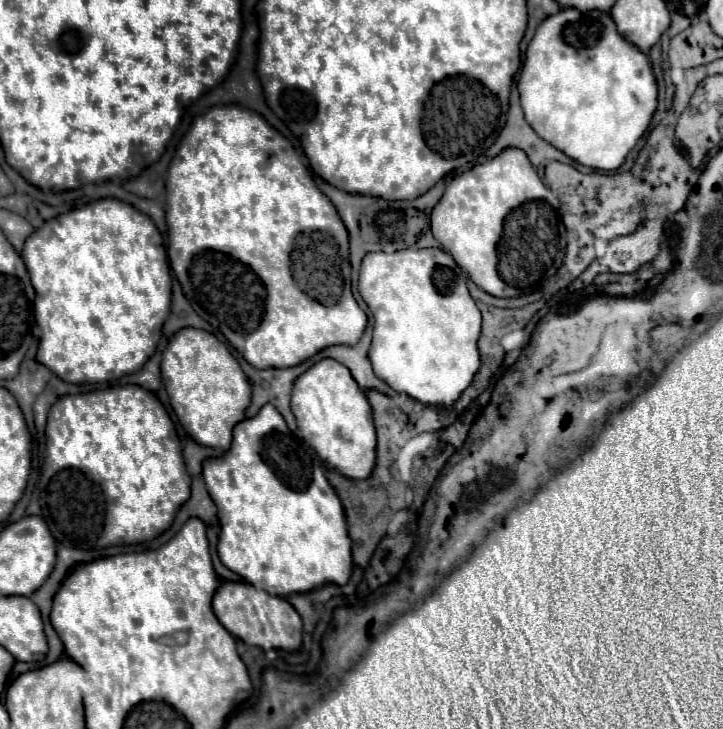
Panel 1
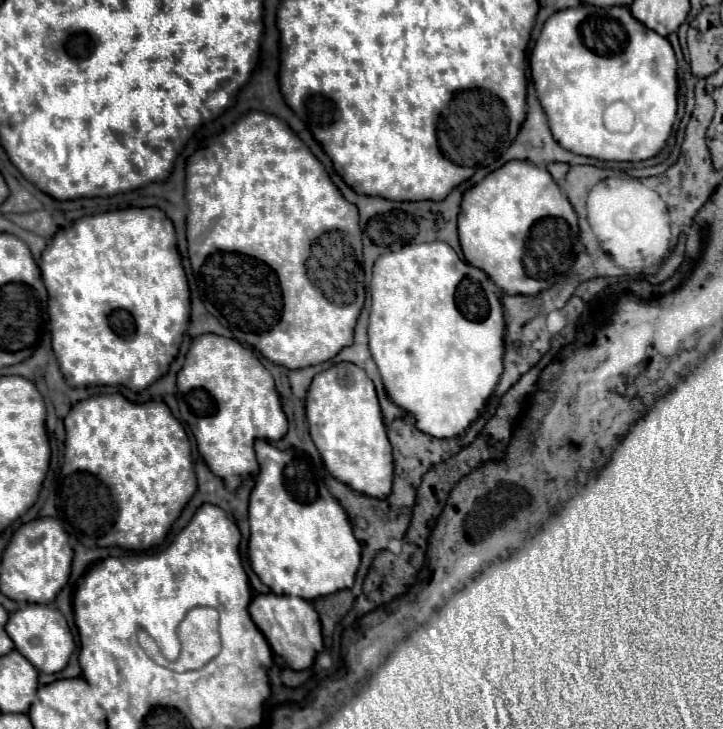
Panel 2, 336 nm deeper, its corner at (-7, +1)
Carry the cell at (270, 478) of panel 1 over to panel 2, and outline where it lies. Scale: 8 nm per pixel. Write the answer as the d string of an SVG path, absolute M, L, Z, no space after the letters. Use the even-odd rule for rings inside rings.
M255 441L255 453L261 471L249 501L249 559L257 577L277 595L297 595L307 601L341 589L351 589L361 561L361 545L357 543L339 501L329 493L319 477L311 457L299 449L281 451L267 441Z

